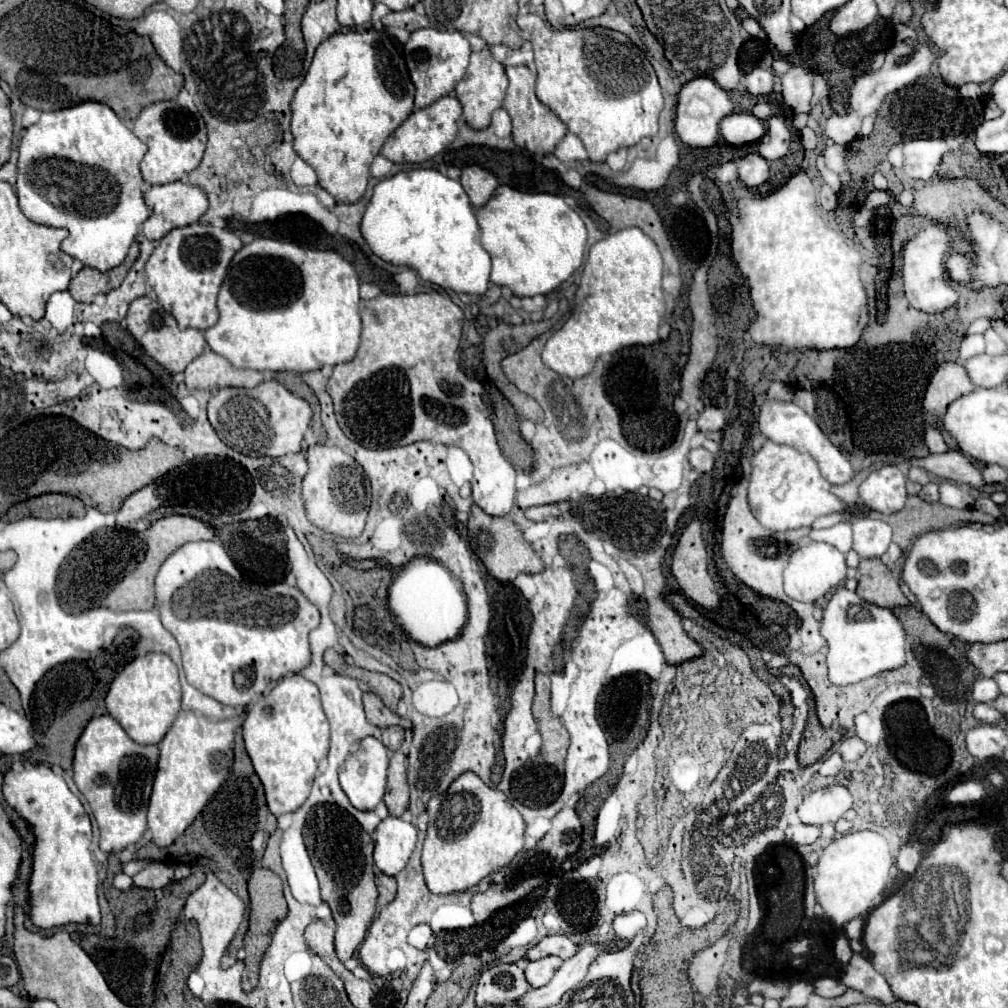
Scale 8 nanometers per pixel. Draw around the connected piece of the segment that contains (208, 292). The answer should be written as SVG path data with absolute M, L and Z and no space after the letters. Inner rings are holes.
M189 224L175 228L161 238L145 264L145 272L153 292L157 294L157 300L169 314L175 316L179 328L207 330L217 324L217 292L231 256L241 246L243 242L233 232L209 224Z

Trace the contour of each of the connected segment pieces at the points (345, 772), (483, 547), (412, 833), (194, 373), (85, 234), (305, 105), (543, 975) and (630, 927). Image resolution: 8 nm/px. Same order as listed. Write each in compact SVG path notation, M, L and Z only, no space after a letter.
M367 736L361 740L357 752L349 754L339 770L339 782L347 798L357 810L373 810L379 802L383 802L385 786L387 786L387 766L389 766L389 750L383 746L381 740Z
M473 506L467 528L469 528L471 550L481 558L481 562L485 564L485 568L489 570L489 574L493 578L497 578L501 582L511 582L521 572L537 574L543 570L543 560L535 554L535 550L523 538L523 532L517 528L517 524L513 520L489 516L479 506Z
M389 816L385 818L375 836L375 866L389 876L397 876L405 866L417 844L417 828L411 822Z
M205 350L185 368L185 386L187 390L211 390L225 386L255 388L263 382L263 372L257 370L239 370L231 368L227 360L215 356L215 352Z
M81 102L77 106L71 106L71 108L63 108L63 110L55 110L55 112L43 112L39 122L35 122L33 126L29 126L21 138L21 144L19 144L19 160L17 160L17 182L15 182L15 192L19 196L19 208L21 212L35 224L43 224L43 226L51 226L51 228L67 228L69 230L69 236L63 240L63 252L81 260L85 266L89 268L95 268L99 272L107 272L115 266L119 266L127 252L129 252L129 246L133 244L141 224L151 216L151 210L147 208L145 200L143 200L143 178L141 178L141 172L139 172L139 162L143 160L147 152L147 146L117 118L117 114L103 102Z
M383 30L337 32L317 48L311 68L291 102L291 134L295 138L295 152L317 172L321 188L325 188L335 202L353 204L361 200L369 182L371 160L379 154L387 136L413 112L413 96L415 86L405 68L403 46Z
M545 956L545 958L539 958L539 960L531 960L527 970L525 970L525 976L527 976L527 982L533 986L533 988L541 988L545 986L551 978L553 978L553 972L563 964L563 960L559 956Z
M631 912L631 914L617 916L613 920L613 930L617 934L617 940L629 940L631 942L637 936L637 932L641 930L639 928L641 924L647 924L647 920L641 912Z

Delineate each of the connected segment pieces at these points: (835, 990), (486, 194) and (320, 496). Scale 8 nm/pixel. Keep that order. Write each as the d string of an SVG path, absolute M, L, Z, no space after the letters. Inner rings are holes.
M830 977L817 980L817 982L813 984L813 988L815 988L815 994L819 994L819 996L823 996L823 998L841 996L841 994L848 989L847 987L844 987L844 984L841 983L841 981Z
M467 166L461 174L461 184L475 208L485 206L487 200L493 196L495 188L499 186L497 178L481 166Z
M311 446L307 452L309 474L303 480L303 500L307 518L337 536L357 538L363 532L371 504L371 486L363 468L337 446Z

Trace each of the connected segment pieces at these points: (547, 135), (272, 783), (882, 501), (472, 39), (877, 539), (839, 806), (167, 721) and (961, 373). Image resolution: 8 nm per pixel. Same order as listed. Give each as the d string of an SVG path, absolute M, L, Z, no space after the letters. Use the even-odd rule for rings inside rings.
M507 66L507 78L509 78L509 88L507 96L503 100L503 108L511 116L513 122L513 140L517 146L527 148L529 152L535 154L551 154L555 146L561 142L565 136L567 128L565 124L547 108L543 106L537 96L535 96L535 72L531 72L527 66Z
M301 674L285 676L269 696L249 708L243 738L253 768L265 786L269 810L281 816L303 806L311 792L317 764L329 752L329 722L321 708L317 686Z
M883 466L873 470L861 484L859 496L867 508L881 514L895 514L903 510L907 500L905 476L897 466Z
M467 32L467 34L463 34L467 40L469 40L469 48L471 48L471 54L477 54L477 52L481 52L483 48L491 48L493 46L489 46L481 36L477 36L477 34L471 34L471 32Z
M859 518L853 522L853 550L861 558L879 558L891 544L891 526L883 520Z
M829 786L803 798L797 808L803 824L835 824L851 808L853 798L845 786Z
M149 652L129 662L111 682L105 696L107 712L139 744L159 744L181 710L181 684L175 662L161 652Z
M945 362L935 370L927 386L923 408L933 416L941 416L947 410L947 404L951 404L951 400L957 400L959 396L973 390L975 386L967 370L959 362Z

